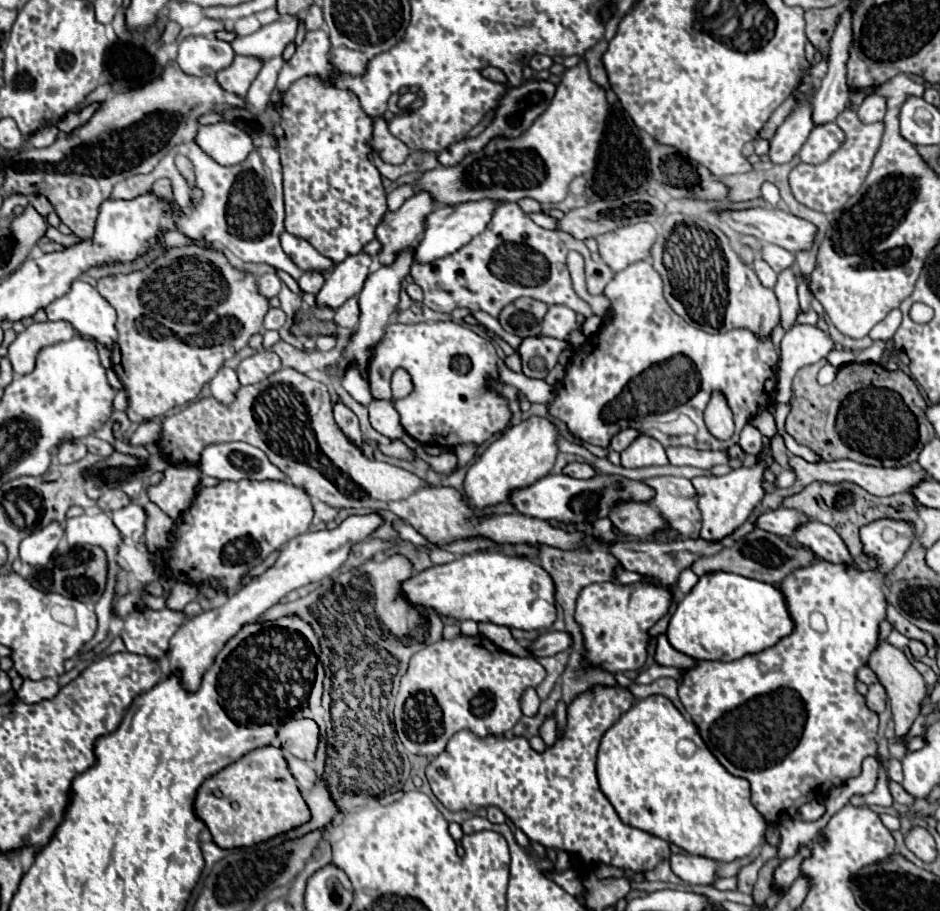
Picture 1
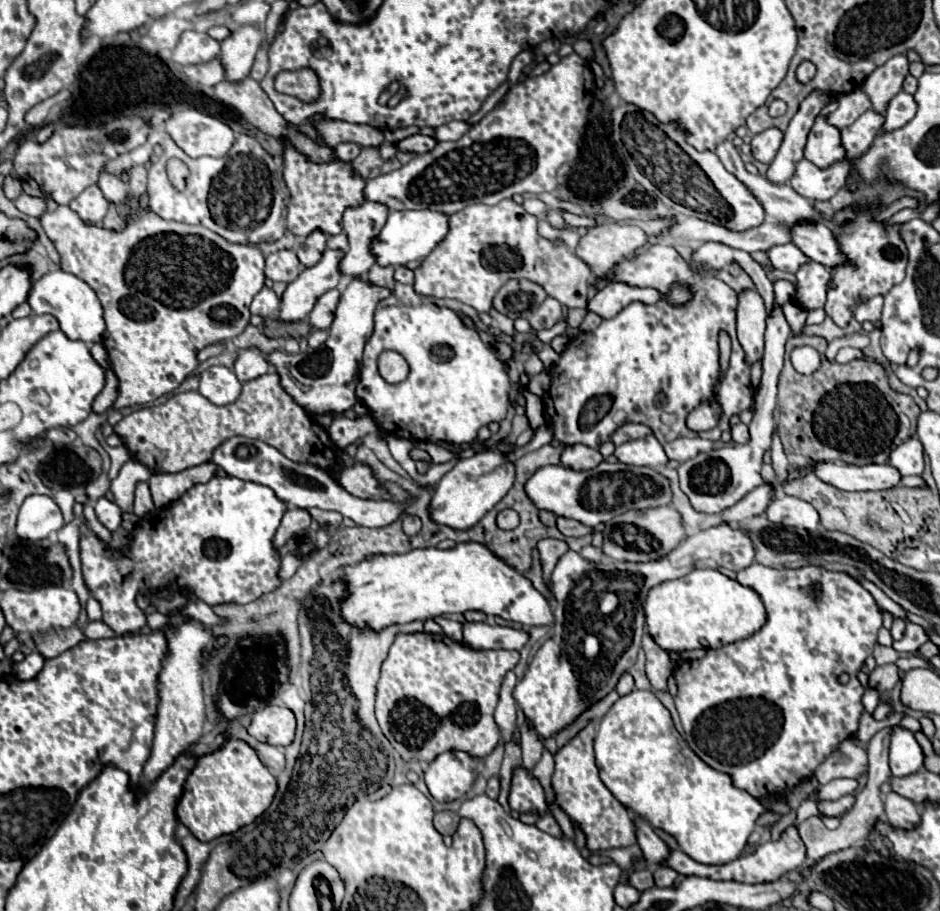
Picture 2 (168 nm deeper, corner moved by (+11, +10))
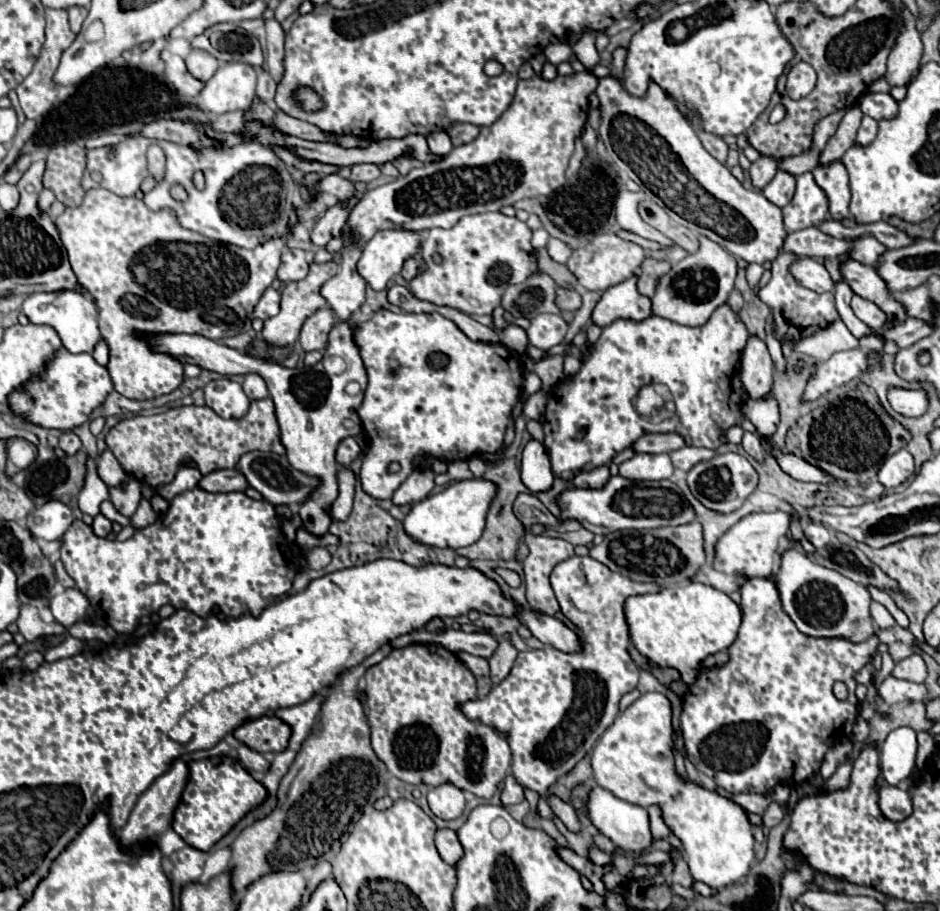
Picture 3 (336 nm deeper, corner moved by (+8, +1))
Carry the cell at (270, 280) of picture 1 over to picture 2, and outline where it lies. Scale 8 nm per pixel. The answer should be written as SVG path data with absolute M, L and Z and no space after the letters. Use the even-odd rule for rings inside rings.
M279 250L275 254L265 256L265 276L269 280L279 282L293 282L303 272L303 266L299 264L295 252L291 250Z

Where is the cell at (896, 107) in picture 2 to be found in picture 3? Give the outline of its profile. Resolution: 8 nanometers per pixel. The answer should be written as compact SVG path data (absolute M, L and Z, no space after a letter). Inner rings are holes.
M868 93L860 101L860 109L864 115L870 115L872 119L888 119L896 117L896 101L890 93Z

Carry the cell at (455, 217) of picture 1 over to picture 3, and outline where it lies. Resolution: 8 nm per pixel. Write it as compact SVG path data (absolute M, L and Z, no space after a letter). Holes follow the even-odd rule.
M404 229L380 231L364 245L356 271L374 291L382 291L400 273L404 261L418 253L420 245L420 233L408 233Z

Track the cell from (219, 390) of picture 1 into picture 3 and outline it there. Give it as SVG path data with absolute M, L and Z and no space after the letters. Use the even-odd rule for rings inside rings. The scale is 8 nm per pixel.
M228 377L210 381L204 387L204 399L206 405L224 419L242 419L250 407L250 399L242 391L242 385Z

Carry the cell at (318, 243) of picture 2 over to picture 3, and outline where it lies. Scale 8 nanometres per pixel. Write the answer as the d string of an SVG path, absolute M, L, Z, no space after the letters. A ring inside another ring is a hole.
M352 195L348 201L338 201L334 207L330 207L316 223L316 227L312 229L312 243L316 247L324 247L332 237L336 237L336 233L340 233L344 221L348 219L352 207L358 203L358 195Z

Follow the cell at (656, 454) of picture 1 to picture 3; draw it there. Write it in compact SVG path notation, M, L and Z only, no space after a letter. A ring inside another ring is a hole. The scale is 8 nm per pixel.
M638 453L636 457L620 465L620 475L632 481L658 481L658 479L668 479L672 473L674 467L666 453L660 455Z

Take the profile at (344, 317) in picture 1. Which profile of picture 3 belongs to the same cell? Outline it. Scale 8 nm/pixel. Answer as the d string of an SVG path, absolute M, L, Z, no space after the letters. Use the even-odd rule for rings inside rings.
M322 307L312 317L308 317L298 337L302 349L324 353L328 345L328 333L334 327L334 323L336 321L332 321L332 313L328 313L328 307Z

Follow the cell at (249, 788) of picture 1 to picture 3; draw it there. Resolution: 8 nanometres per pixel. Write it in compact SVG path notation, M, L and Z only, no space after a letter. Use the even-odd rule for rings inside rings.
M210 757L188 763L188 783L174 811L172 829L194 849L208 851L218 843L250 809L266 799L266 789L236 759Z

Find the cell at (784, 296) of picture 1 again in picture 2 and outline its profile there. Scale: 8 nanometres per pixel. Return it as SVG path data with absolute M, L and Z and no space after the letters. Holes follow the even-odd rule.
M773 306L773 310L767 316L767 330L765 330L765 354L763 354L763 378L757 388L757 400L755 400L755 414L753 422L749 424L751 440L745 446L723 446L713 452L697 454L695 458L683 462L679 466L679 480L681 490L687 494L691 506L697 512L703 514L719 514L721 510L731 508L737 504L747 492L757 488L757 484L763 482L761 478L761 466L763 466L763 454L771 446L771 434L775 430L773 412L777 408L777 378L783 368L783 354L785 354L785 342L791 336L789 324L783 316L781 306Z

